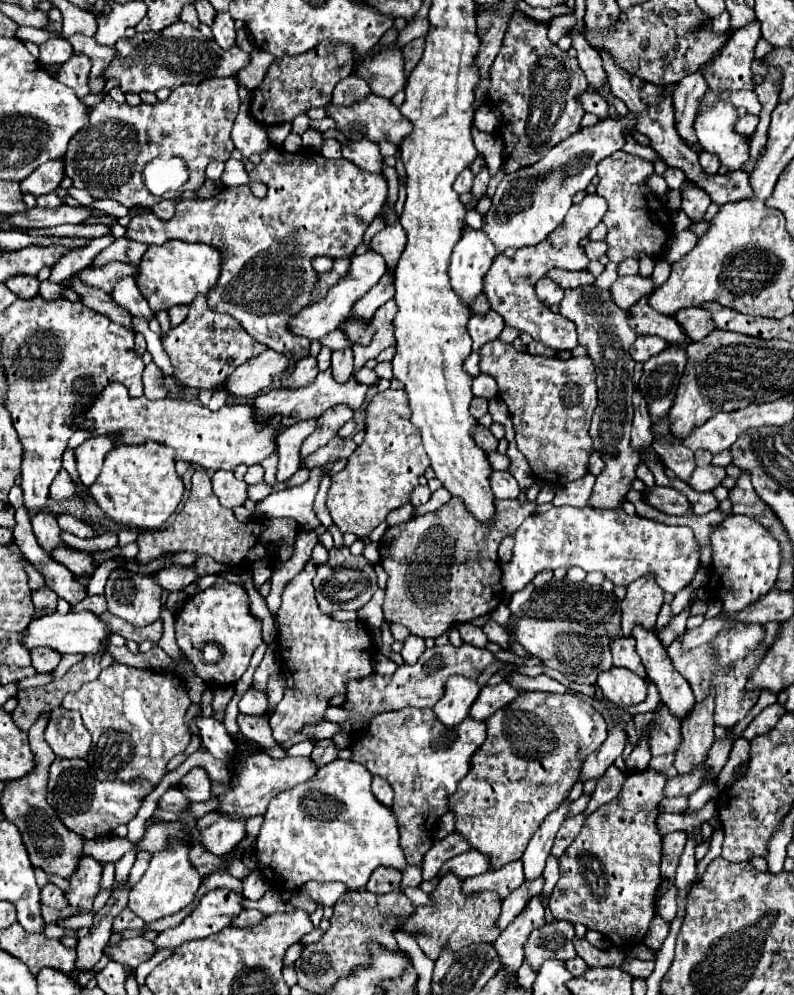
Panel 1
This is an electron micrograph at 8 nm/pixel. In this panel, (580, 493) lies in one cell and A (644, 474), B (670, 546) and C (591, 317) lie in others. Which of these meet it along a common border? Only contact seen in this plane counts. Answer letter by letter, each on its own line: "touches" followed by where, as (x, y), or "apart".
A: apart
B: touches (570, 505)
C: touches (591, 490)

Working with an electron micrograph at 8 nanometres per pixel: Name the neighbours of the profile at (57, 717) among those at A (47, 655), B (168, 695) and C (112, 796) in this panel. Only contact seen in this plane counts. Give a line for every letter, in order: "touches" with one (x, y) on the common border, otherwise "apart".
A: apart
B: touches (83, 725)
C: touches (71, 758)

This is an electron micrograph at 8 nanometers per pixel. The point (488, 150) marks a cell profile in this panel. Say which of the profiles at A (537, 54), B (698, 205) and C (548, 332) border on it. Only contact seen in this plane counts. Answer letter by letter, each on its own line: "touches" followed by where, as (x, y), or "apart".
A: touches (501, 148)
B: apart
C: apart

